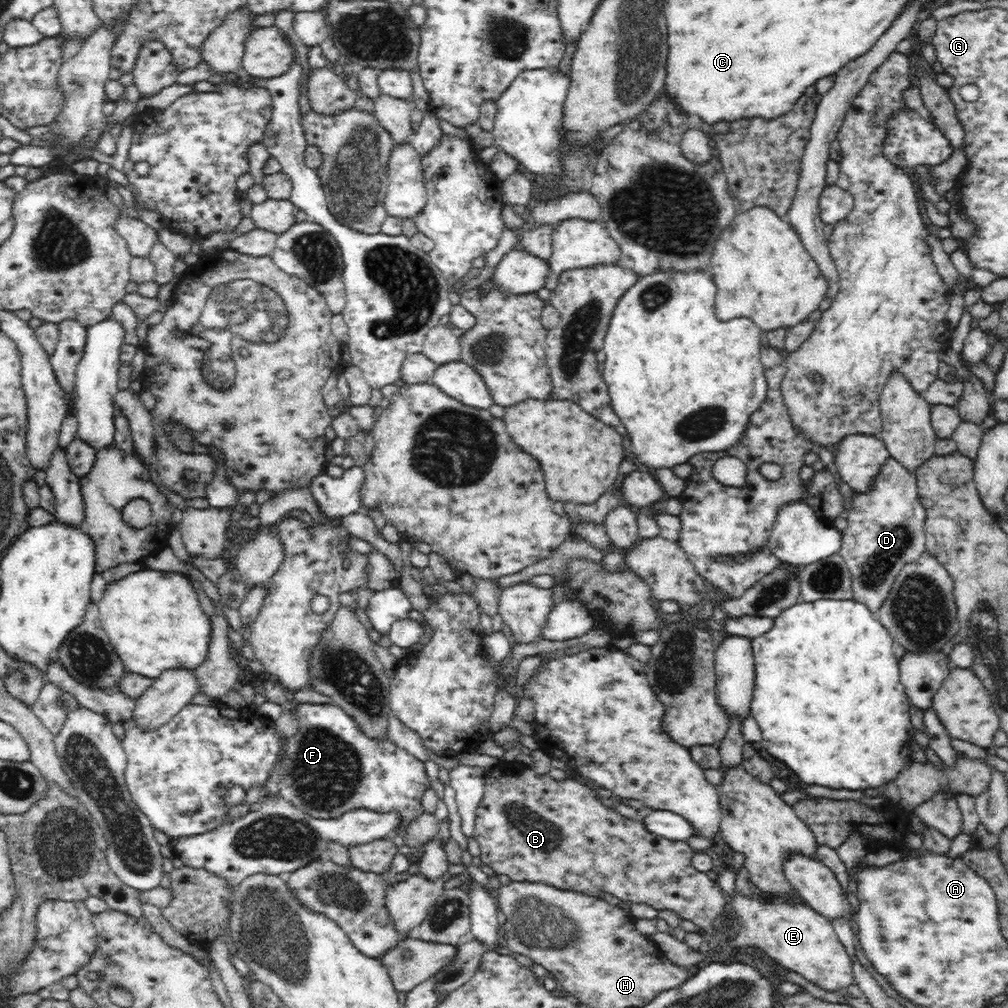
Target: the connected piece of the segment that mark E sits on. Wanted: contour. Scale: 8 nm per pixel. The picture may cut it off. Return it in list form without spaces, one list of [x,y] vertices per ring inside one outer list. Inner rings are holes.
[[[737,892],[732,893],[732,896],[729,897],[728,904],[740,918],[740,932],[734,938],[732,944],[734,948],[742,946],[760,948],[770,956],[772,961],[776,961],[777,964],[785,969],[792,970],[792,972],[798,972],[808,982],[828,992],[835,992],[854,985],[853,961],[849,957],[849,953],[846,952],[845,945],[834,933],[832,922],[816,913],[806,904],[792,906],[788,903],[774,903],[767,899],[758,901],[756,896],[744,897],[738,895]]]

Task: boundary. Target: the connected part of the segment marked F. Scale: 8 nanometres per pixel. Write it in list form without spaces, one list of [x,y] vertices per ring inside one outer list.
[[[300,703],[295,709],[296,718],[298,721],[298,729],[296,733],[293,734],[288,740],[283,753],[282,764],[279,764],[279,778],[278,778],[278,790],[281,795],[287,797],[287,799],[293,804],[296,805],[302,812],[313,816],[314,818],[329,819],[329,818],[338,818],[342,816],[345,812],[354,810],[354,809],[366,809],[371,810],[372,812],[394,812],[397,809],[397,812],[401,813],[401,824],[397,828],[394,835],[397,833],[402,837],[406,834],[406,828],[408,824],[415,820],[424,812],[422,808],[422,796],[426,792],[427,788],[430,788],[430,779],[424,769],[424,763],[418,758],[414,757],[412,754],[408,753],[405,749],[399,748],[390,741],[390,739],[382,739],[381,742],[376,742],[374,739],[366,736],[366,733],[360,729],[358,723],[354,721],[352,716],[346,714],[344,709],[340,708],[338,705],[334,704],[313,704],[313,703]]]

